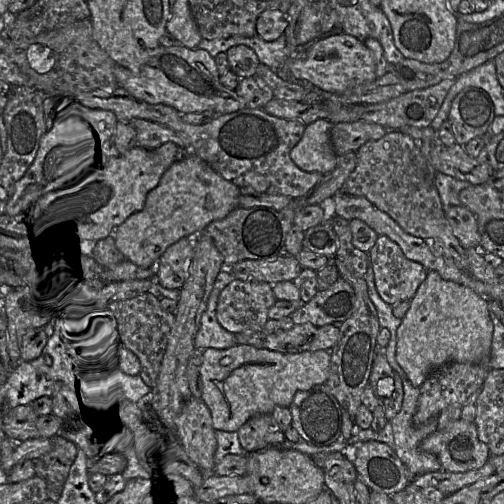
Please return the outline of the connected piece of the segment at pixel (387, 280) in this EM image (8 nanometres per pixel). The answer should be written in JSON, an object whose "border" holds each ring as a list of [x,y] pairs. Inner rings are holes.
{"border":[[[379,235],[368,254],[378,294],[389,305],[411,300],[427,277],[427,269],[422,264],[408,259],[398,244],[387,236]]]}

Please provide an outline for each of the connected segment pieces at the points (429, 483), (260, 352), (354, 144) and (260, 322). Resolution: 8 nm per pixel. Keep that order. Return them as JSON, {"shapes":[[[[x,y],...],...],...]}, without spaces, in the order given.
{"shapes":[[[[488,460],[481,468],[467,472],[449,472],[441,469],[422,474],[414,477],[411,484],[414,488],[435,488],[448,496],[495,473],[494,466]]],[[[235,344],[227,349],[208,348],[201,352],[201,356],[200,399],[210,411],[213,429],[225,432],[237,432],[250,418],[271,414],[276,407],[289,407],[299,392],[325,384],[331,363],[331,352],[327,350],[282,353],[244,344]]],[[[359,120],[333,124],[330,132],[332,147],[337,156],[356,152],[368,141],[382,138],[388,129],[380,124]]],[[[234,279],[219,295],[216,318],[222,328],[233,334],[262,331],[268,320],[268,310],[275,301],[271,284]]]]}

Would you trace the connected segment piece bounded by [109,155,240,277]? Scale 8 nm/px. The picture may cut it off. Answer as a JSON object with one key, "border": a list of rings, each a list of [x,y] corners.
{"border":[[[187,155],[172,163],[161,176],[159,183],[146,196],[143,208],[133,213],[120,225],[114,227],[109,234],[114,239],[118,251],[124,260],[130,261],[142,269],[150,269],[155,275],[159,257],[179,239],[200,234],[212,222],[225,218],[238,207],[240,188],[225,180],[207,163],[196,155]]]}

